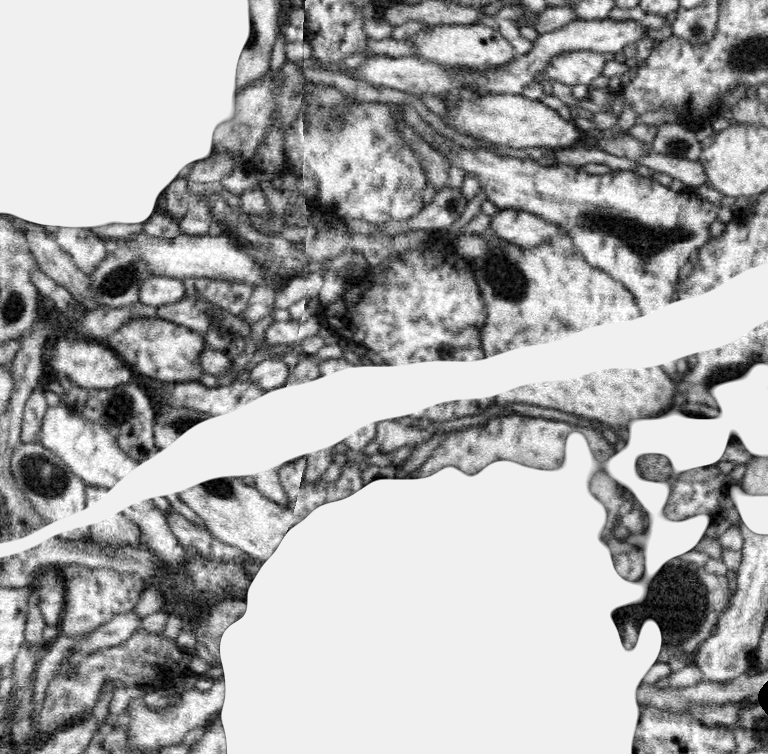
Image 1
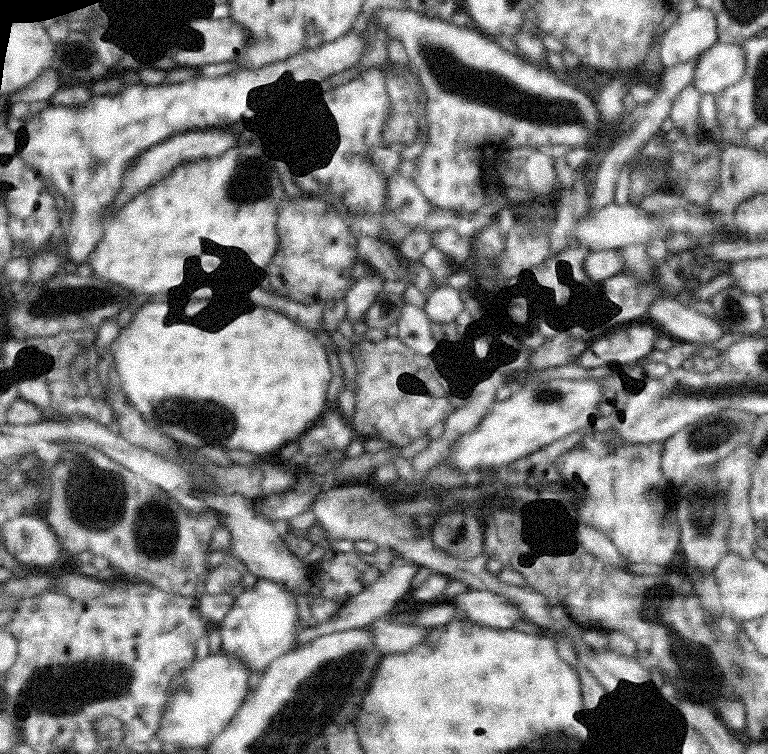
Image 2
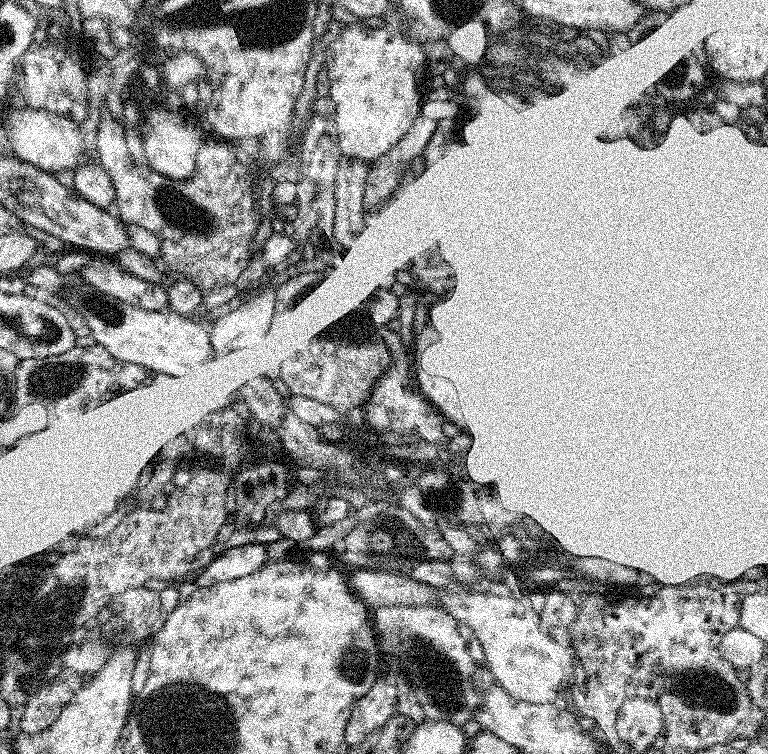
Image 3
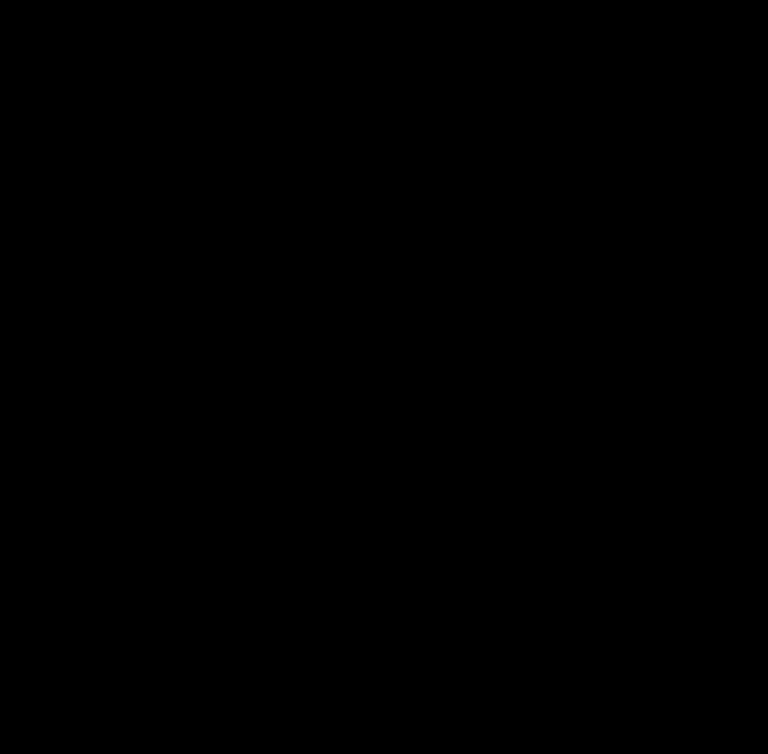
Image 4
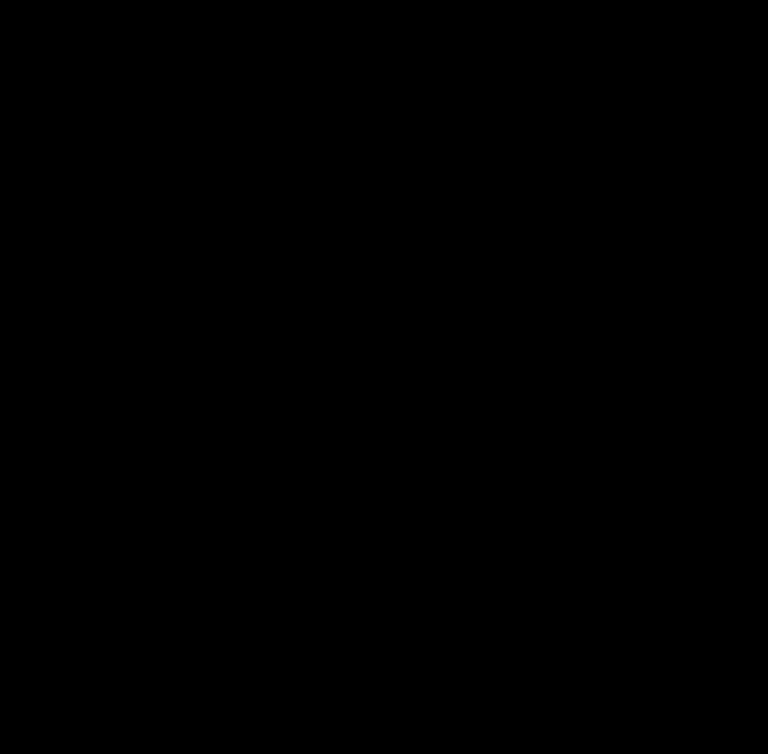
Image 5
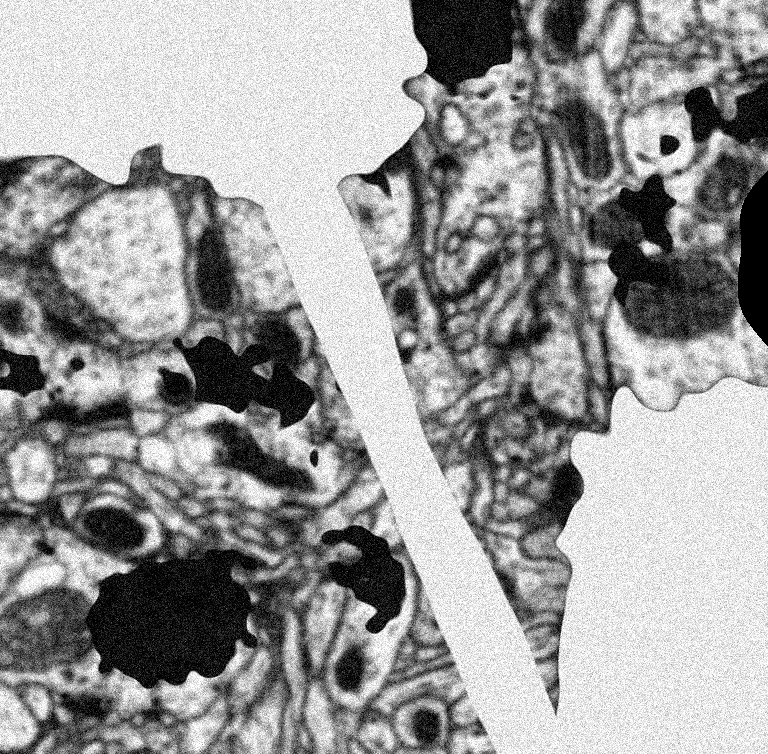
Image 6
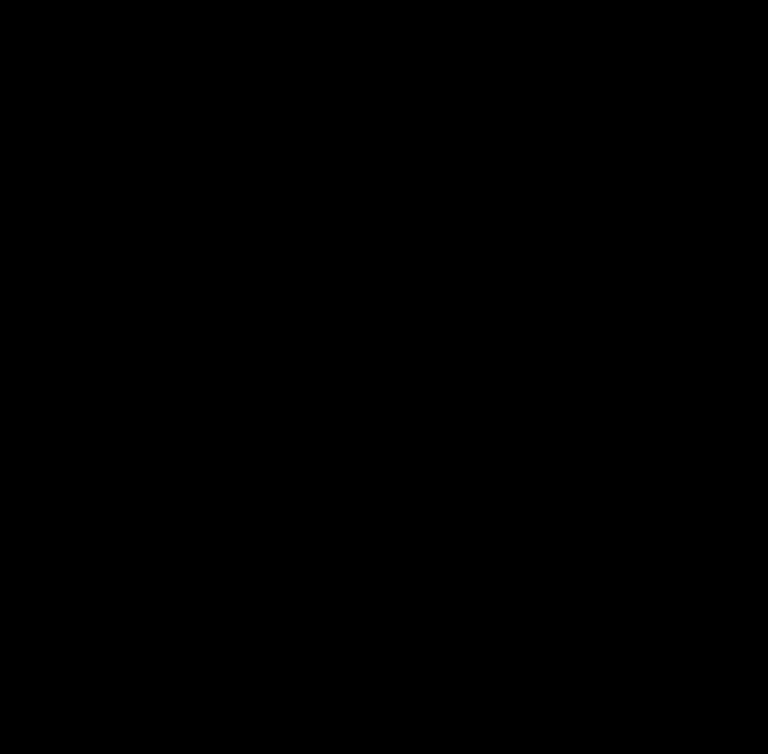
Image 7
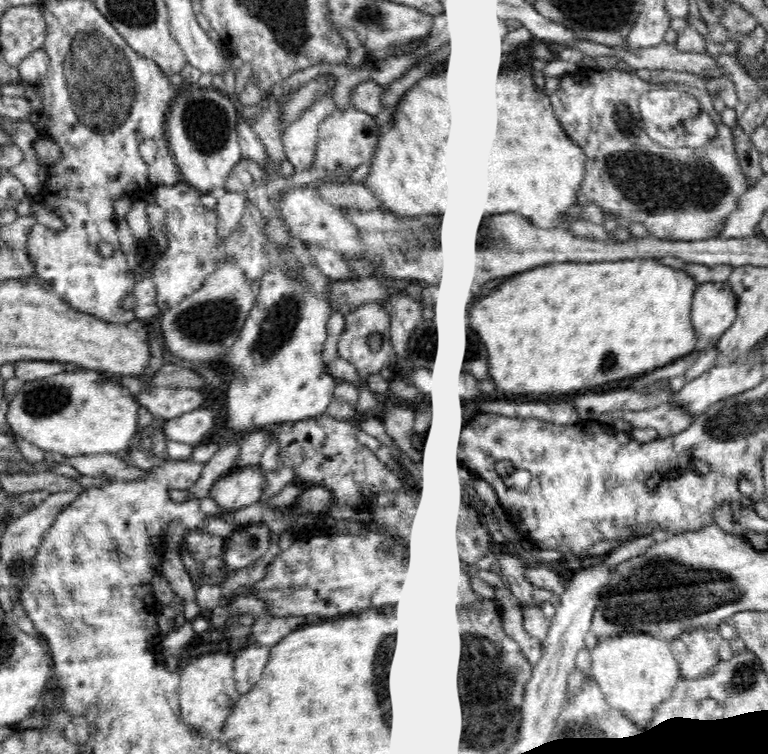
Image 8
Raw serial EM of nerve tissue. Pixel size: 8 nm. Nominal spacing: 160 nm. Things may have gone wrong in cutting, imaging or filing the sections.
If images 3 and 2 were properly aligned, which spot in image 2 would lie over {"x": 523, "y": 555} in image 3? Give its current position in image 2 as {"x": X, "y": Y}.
{"x": 229, "y": 573}

